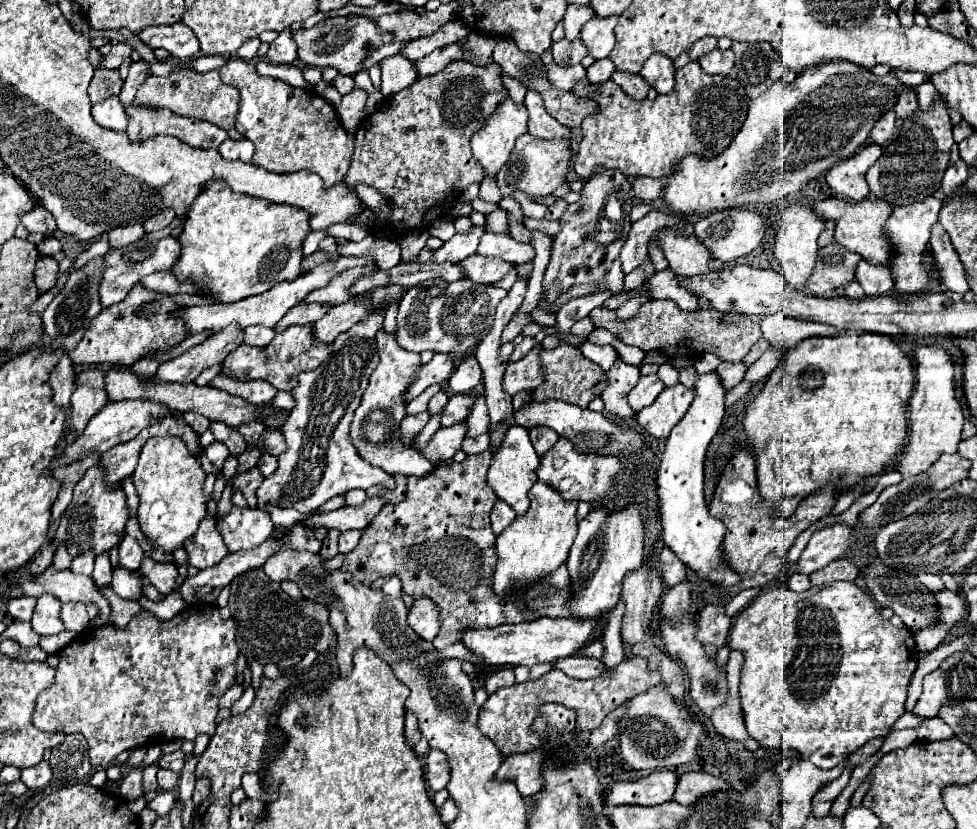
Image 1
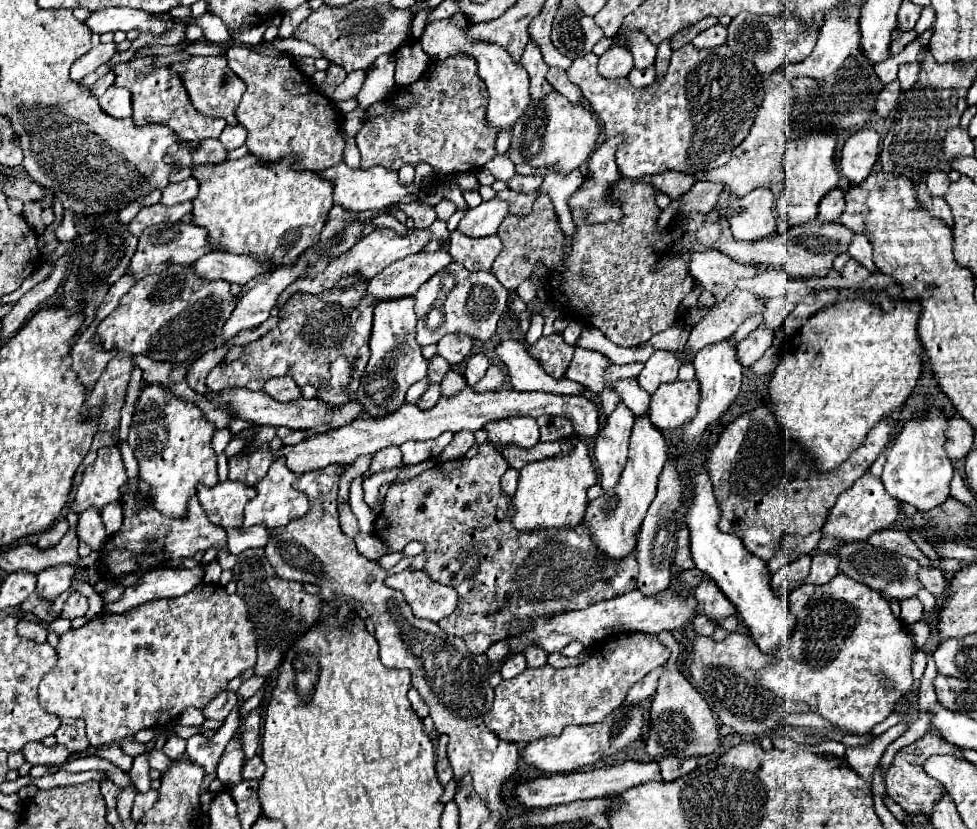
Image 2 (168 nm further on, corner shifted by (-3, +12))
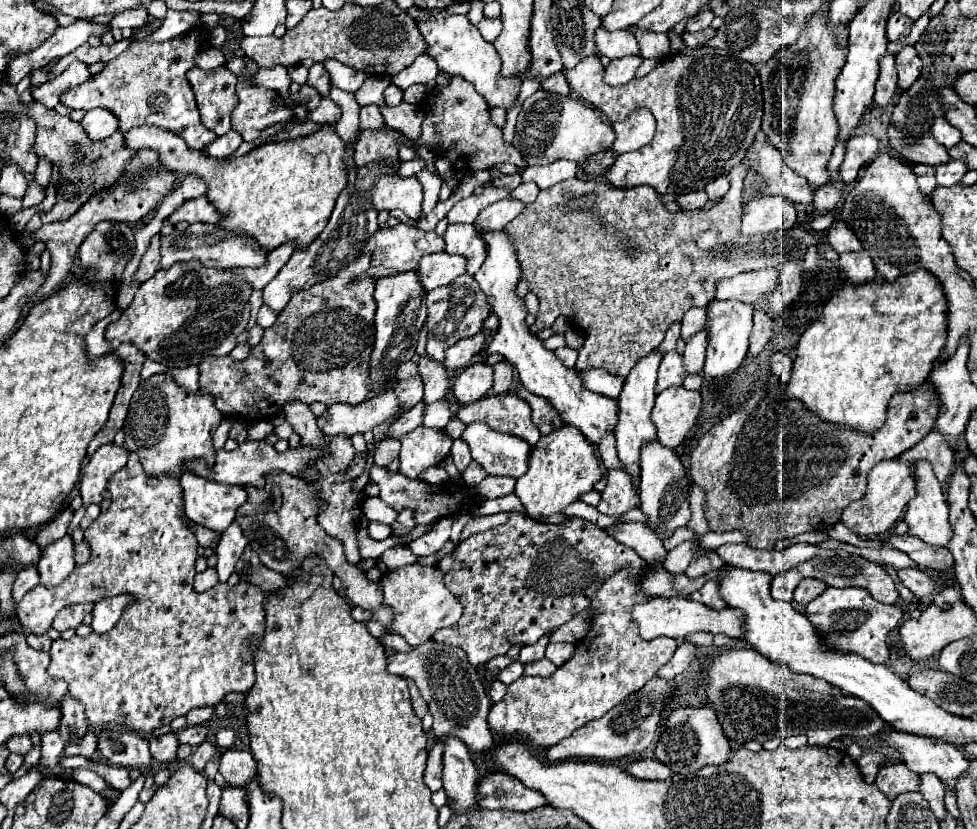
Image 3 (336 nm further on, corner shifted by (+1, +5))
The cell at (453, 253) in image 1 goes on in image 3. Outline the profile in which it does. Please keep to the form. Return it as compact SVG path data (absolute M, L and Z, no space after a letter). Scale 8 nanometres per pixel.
M511 197L497 201L497 203L489 205L487 209L483 209L473 225L479 233L481 231L485 231L485 233L487 231L503 231L503 227L523 211L523 207L525 205L521 205L521 201L515 201Z

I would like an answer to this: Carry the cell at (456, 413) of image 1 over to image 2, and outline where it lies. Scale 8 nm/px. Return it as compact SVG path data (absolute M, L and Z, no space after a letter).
M491 364L485 372L485 376L479 380L479 384L473 388L475 392L489 392L489 390L499 390L501 386L505 386L509 380L505 366L501 364Z

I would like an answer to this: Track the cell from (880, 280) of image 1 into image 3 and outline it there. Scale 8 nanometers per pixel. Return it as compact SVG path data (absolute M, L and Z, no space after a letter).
M841 221L831 225L827 239L837 253L861 253L863 251L863 245L859 243L859 239L855 239L855 235L851 235L847 225Z

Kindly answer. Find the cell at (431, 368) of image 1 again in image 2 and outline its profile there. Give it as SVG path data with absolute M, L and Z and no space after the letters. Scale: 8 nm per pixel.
M447 334L437 344L437 354L443 356L451 366L467 360L473 348L473 338L467 334Z

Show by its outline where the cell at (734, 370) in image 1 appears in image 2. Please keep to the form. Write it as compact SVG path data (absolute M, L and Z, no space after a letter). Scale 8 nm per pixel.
M759 324L759 328L755 328L745 340L737 344L737 358L745 368L749 368L765 354L765 350L771 344L773 344L773 330L769 330L765 324Z

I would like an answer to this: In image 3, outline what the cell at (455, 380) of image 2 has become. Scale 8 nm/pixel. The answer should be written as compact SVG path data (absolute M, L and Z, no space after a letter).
M421 357L419 369L421 369L423 381L425 381L425 397L423 397L423 401L433 403L437 399L443 399L447 395L449 387L451 387L445 367L441 363L437 363L437 361L429 361L429 359Z

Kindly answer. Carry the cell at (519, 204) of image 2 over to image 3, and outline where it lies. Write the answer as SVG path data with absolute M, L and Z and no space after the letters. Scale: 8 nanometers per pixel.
M521 183L519 187L515 187L511 191L509 197L521 201L523 205L529 205L529 203L533 203L537 199L537 193L539 193L539 187L535 183Z

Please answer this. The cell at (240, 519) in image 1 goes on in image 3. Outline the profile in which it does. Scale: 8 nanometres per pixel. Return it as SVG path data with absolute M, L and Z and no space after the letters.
M195 473L179 479L183 487L185 515L207 529L223 533L235 519L237 509L247 501L247 491L237 485L221 485Z

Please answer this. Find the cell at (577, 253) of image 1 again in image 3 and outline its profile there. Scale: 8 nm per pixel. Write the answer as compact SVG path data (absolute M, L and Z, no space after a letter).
M639 109L633 111L625 121L615 123L613 131L615 131L615 141L611 145L611 151L615 155L621 155L625 151L635 151L653 139L655 117L647 109Z

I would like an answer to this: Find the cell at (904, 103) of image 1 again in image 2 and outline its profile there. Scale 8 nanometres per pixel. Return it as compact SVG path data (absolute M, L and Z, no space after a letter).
M917 60L899 66L899 82L901 82L901 90L909 90L909 88L915 84L915 80L917 80L917 76L919 76L919 68L921 68L921 66L919 66Z

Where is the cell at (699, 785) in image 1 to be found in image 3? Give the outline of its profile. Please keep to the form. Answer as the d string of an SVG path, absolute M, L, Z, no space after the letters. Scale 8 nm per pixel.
M641 759L635 761L631 765L627 765L627 771L637 777L637 779L645 779L645 781L663 781L669 779L673 773L667 765L655 761L655 759Z

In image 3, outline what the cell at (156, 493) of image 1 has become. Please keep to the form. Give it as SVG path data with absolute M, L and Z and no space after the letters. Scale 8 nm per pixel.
M159 373L141 381L139 391L131 399L131 407L125 419L125 449L139 455L143 471L151 477L175 477L179 479L187 469L185 465L203 459L207 467L215 463L213 433L219 427L223 413L215 409L211 395L187 395L175 385L171 375Z

